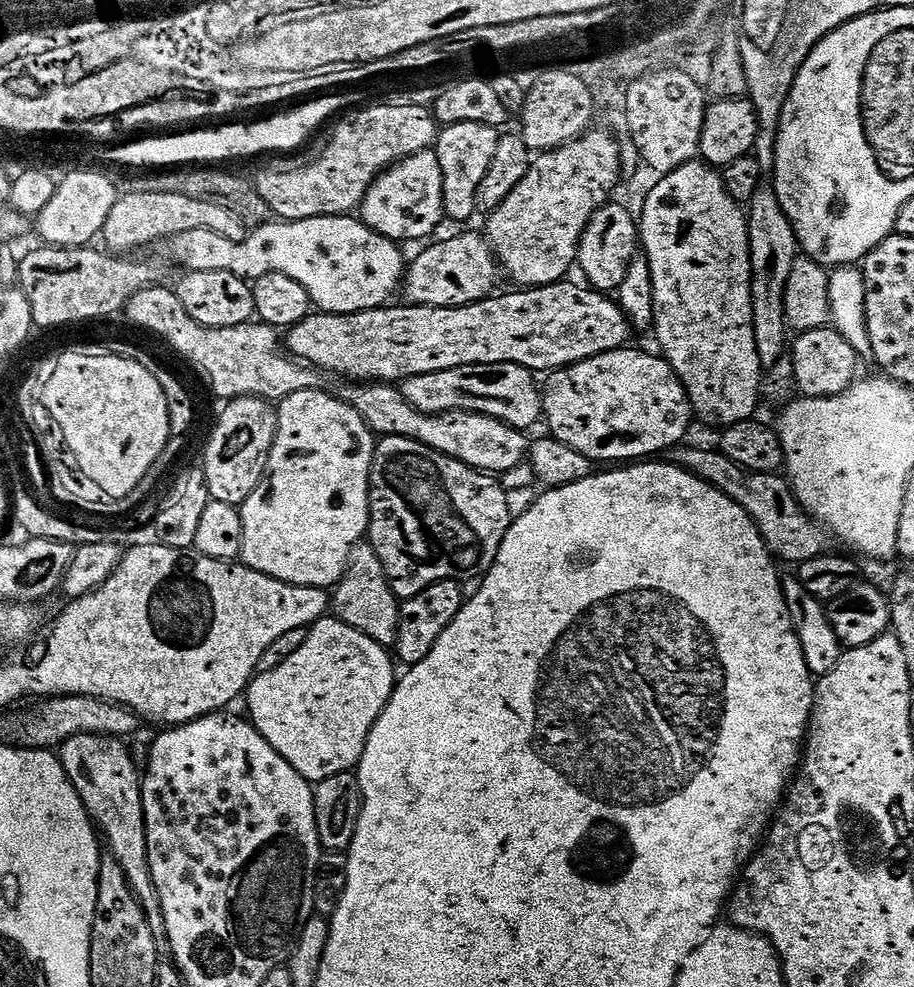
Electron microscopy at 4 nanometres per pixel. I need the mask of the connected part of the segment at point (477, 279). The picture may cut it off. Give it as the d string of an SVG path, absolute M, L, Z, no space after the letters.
M456 234L452 238L456 244L452 243L450 238L444 238L441 244L430 245L413 264L411 261L407 265L406 283L402 293L404 292L405 298L408 299L405 301L409 305L426 308L464 307L483 300L493 291L491 288L494 260L486 251L481 237Z

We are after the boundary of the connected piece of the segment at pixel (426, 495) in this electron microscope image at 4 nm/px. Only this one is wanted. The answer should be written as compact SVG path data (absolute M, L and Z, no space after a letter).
M386 436L375 445L370 477L370 537L372 536L370 546L376 551L376 557L382 562L384 573L388 575L389 581L401 593L403 593L402 591L411 593L413 590L423 590L429 588L431 584L468 580L471 576L476 575L479 577L487 572L496 560L498 550L502 546L502 538L507 534L508 525L514 519L514 512L508 509L507 494L490 477L483 476L482 473L475 472L476 470L475 467L466 465L460 460L445 456L443 452L436 452L434 449L428 448L420 440L411 440L408 437Z

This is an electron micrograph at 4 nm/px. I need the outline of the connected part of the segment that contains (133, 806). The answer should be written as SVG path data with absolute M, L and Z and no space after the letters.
M80 736L77 740L66 741L64 749L59 749L58 755L61 763L56 765L56 768L63 764L68 779L78 790L80 797L84 799L84 806L88 810L88 815L92 817L95 827L103 835L104 832L108 835L108 840L112 843L111 855L122 866L132 887L132 893L136 895L136 899L144 908L156 908L158 894L148 865L148 838L144 831L142 776L139 771L136 773L136 764L132 761L131 754L116 740L103 740L100 736Z

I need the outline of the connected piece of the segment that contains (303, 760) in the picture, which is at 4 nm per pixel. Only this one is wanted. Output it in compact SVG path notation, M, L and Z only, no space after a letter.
M319 620L305 636L277 668L261 671L249 683L246 712L279 756L302 778L319 782L351 773L363 761L372 728L398 683L398 672L396 676L385 645L341 620Z

